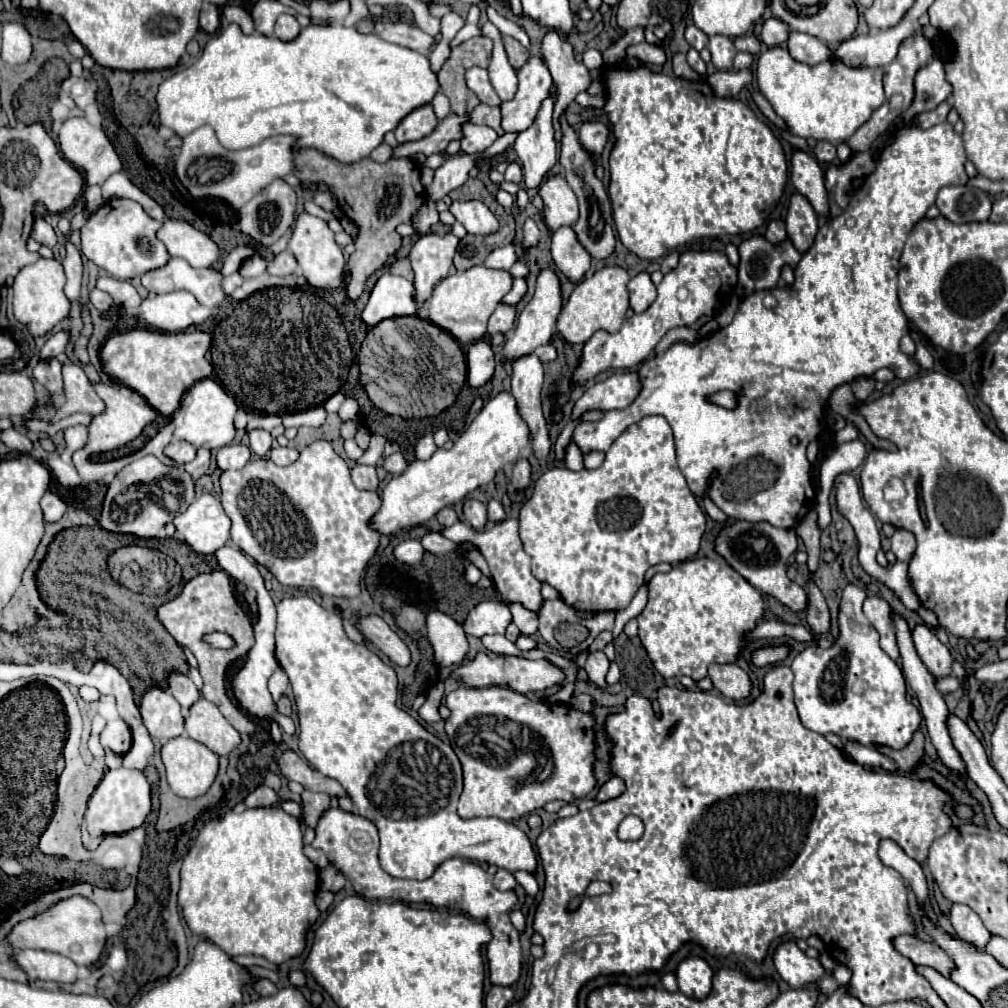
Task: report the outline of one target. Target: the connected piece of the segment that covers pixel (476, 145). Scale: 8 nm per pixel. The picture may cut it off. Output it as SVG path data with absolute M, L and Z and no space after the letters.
M472 122L462 124L462 152L466 154L482 154L494 140L496 140L496 130L490 126L478 126Z

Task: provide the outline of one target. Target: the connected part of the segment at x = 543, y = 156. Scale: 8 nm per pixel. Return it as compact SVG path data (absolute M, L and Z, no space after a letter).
M552 86L548 98L540 104L540 110L530 128L522 130L514 142L514 150L522 164L526 188L538 188L542 178L556 164L556 138L552 126L552 112L558 88Z

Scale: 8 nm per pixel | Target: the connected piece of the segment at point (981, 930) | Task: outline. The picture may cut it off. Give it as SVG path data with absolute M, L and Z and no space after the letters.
M952 904L950 922L954 926L954 932L960 938L966 938L966 940L974 942L978 948L984 948L986 938L990 938L990 932L982 924L980 916L966 904Z

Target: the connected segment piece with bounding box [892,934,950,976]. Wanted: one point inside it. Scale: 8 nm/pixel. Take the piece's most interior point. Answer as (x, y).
(920, 952)

